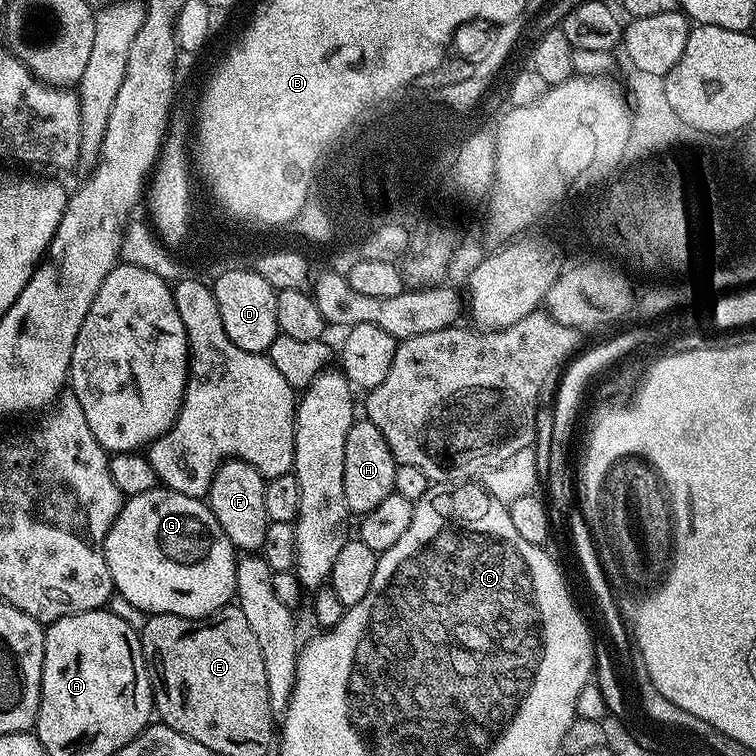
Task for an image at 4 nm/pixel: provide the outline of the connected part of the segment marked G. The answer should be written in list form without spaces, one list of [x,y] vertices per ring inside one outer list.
[[[158,486],[149,492],[143,492],[137,496],[129,496],[120,505],[120,513],[116,516],[116,520],[110,526],[110,530],[104,539],[104,557],[108,563],[108,569],[112,575],[112,587],[122,597],[126,598],[126,602],[134,602],[134,606],[138,606],[138,610],[155,614],[178,614],[182,618],[190,618],[197,620],[203,616],[208,616],[212,612],[225,607],[226,602],[231,601],[234,596],[234,561],[237,559],[237,549],[233,548],[228,535],[222,530],[222,526],[218,522],[218,518],[214,518],[212,509],[208,507],[203,499],[187,496],[186,494],[178,494],[171,492],[170,489]]]

